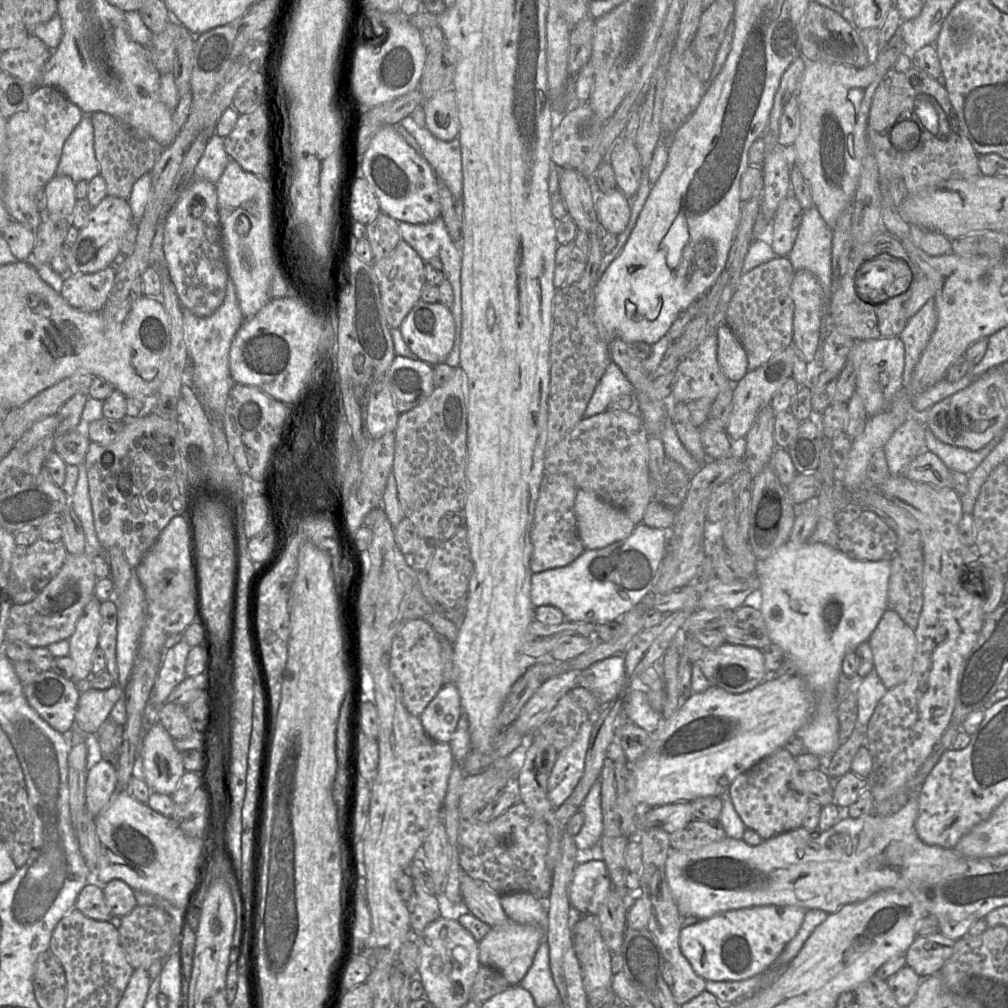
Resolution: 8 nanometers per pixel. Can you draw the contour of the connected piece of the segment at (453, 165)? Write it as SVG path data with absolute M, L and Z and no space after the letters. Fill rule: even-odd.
M410 115L400 123L416 139L421 155L447 185L455 200L463 199L462 152L458 137L451 141L440 140L426 127L419 127Z

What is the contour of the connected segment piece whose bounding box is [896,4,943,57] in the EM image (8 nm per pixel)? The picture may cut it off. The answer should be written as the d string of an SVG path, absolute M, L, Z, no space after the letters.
M938 4L923 5L916 18L901 21L896 34L904 40L905 55L912 57L923 46L934 45L943 24L938 11Z

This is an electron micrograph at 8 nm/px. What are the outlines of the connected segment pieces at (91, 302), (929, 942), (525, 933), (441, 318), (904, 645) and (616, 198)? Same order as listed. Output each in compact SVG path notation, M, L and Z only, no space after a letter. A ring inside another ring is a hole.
M111 267L96 273L63 276L60 294L76 309L86 312L99 311L108 299L115 276L116 272Z
M940 932L927 936L916 936L904 954L906 965L921 978L939 973L951 957L955 945L955 940L945 937Z
M511 920L492 927L478 943L479 962L498 970L512 985L519 985L533 963L540 943L545 939L545 931L535 925L519 924Z
M419 300L399 327L410 350L422 361L436 366L443 363L452 350L455 339L455 321L451 309L441 302L428 303Z
M888 608L868 640L874 669L889 690L906 680L916 653L916 638L901 617Z
M616 188L601 195L596 209L602 229L618 236L628 225L631 215L631 198Z

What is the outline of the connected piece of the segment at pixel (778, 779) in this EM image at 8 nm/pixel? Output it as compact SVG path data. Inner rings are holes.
M781 748L735 778L728 789L733 806L746 828L767 840L802 826L809 798L795 757Z

